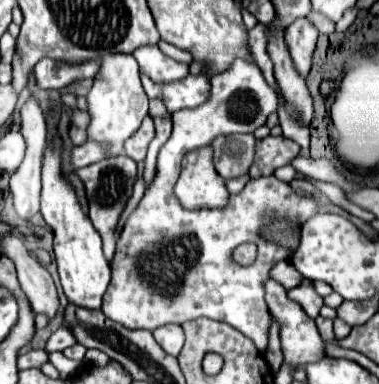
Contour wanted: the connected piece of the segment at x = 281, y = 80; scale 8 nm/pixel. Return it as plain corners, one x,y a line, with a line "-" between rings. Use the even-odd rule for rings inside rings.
279,32
279,36
267,44
267,52
275,64
275,80
279,92
283,94
287,104
293,104
299,110
301,120
309,124
313,118
313,102
303,78
293,68
287,46
283,44
283,32

